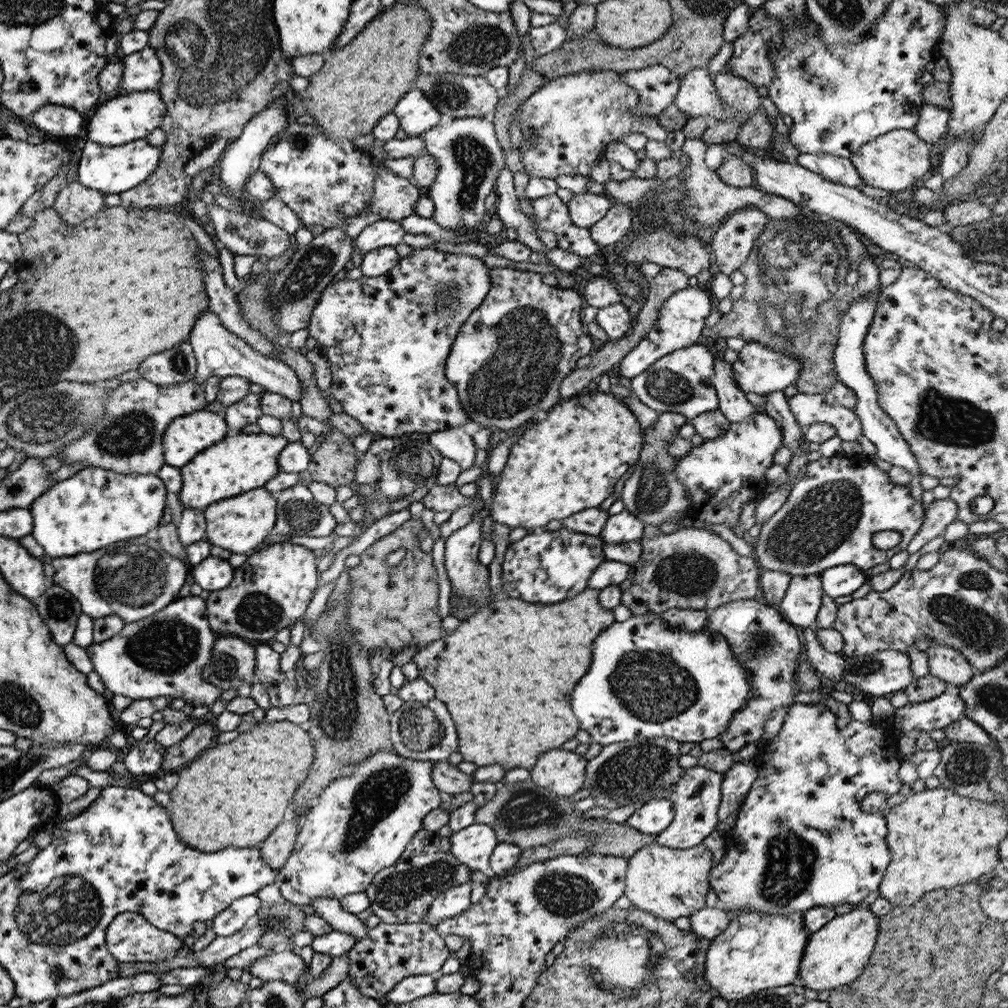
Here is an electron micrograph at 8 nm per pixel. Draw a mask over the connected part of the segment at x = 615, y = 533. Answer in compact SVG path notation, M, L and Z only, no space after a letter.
M623 510L616 515L608 517L600 537L607 544L624 544L630 541L638 541L643 536L645 525L633 514Z

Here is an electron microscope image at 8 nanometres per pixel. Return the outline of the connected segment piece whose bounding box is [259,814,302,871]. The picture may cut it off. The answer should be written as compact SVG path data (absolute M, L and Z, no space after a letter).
M294 816L294 820L282 822L264 842L259 845L261 850L261 858L265 858L265 863L270 866L272 870L280 870L292 849L299 831L302 821L298 816Z

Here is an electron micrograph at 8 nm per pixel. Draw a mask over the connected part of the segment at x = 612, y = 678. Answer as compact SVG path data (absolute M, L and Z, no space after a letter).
M661 614L633 615L626 622L614 622L594 640L594 660L588 674L572 694L572 710L593 742L603 746L641 737L673 738L678 742L702 742L726 732L732 717L750 698L750 679L746 668L730 651L730 643L704 628L700 631L674 631Z

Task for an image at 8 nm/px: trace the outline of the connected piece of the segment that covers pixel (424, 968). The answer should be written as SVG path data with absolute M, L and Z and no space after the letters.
M381 922L369 930L366 938L357 941L349 950L348 956L351 960L349 978L364 996L381 1001L397 982L407 976L438 975L451 953L436 927L425 922L406 924Z

